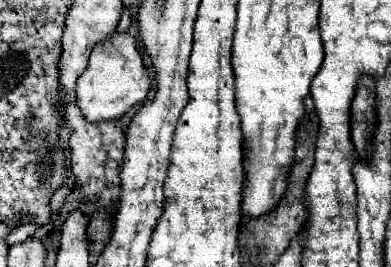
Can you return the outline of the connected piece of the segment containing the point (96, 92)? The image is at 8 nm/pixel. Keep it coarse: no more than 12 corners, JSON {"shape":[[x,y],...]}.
{"shape":[[113,31],[77,81],[89,121],[119,119],[151,89],[139,41]]}

